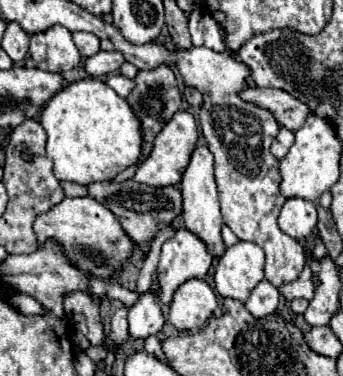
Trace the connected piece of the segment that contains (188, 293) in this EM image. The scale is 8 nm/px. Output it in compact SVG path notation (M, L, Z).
M200 278L184 282L170 304L170 322L176 330L192 332L206 324L206 320L216 310L218 300L214 290Z

